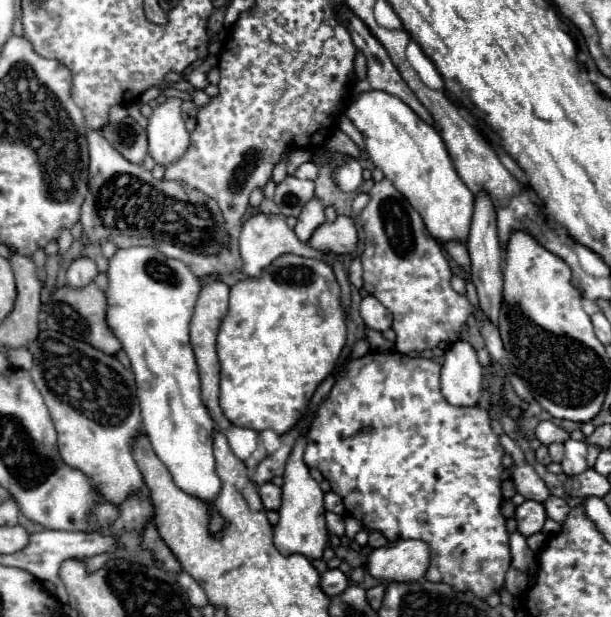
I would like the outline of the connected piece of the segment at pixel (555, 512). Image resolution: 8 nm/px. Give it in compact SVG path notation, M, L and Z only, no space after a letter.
M553 494L549 496L549 500L543 502L543 506L545 506L547 518L551 518L551 520L555 520L555 522L563 522L563 520L567 518L567 514L569 514L569 506L567 506L567 502L565 502L563 498L553 496Z

